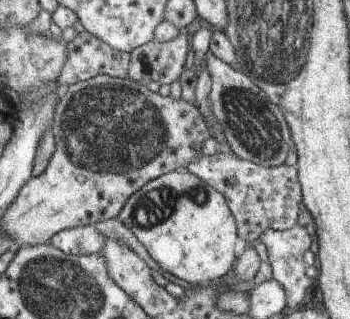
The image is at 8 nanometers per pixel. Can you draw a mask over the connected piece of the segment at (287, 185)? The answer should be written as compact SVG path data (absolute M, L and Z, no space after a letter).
M224 149L210 157L201 154L199 156L200 160L195 160L186 169L206 180L226 196L237 218L242 244L248 241L254 242L267 229L286 231L297 225L300 205L304 201L297 166L282 164L273 168L264 167Z

